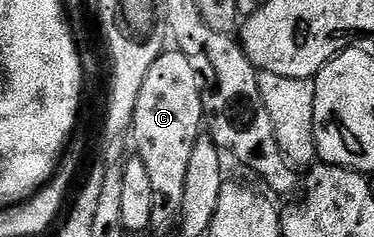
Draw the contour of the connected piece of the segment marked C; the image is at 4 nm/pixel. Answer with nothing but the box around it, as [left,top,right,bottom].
[132,50,204,210]

